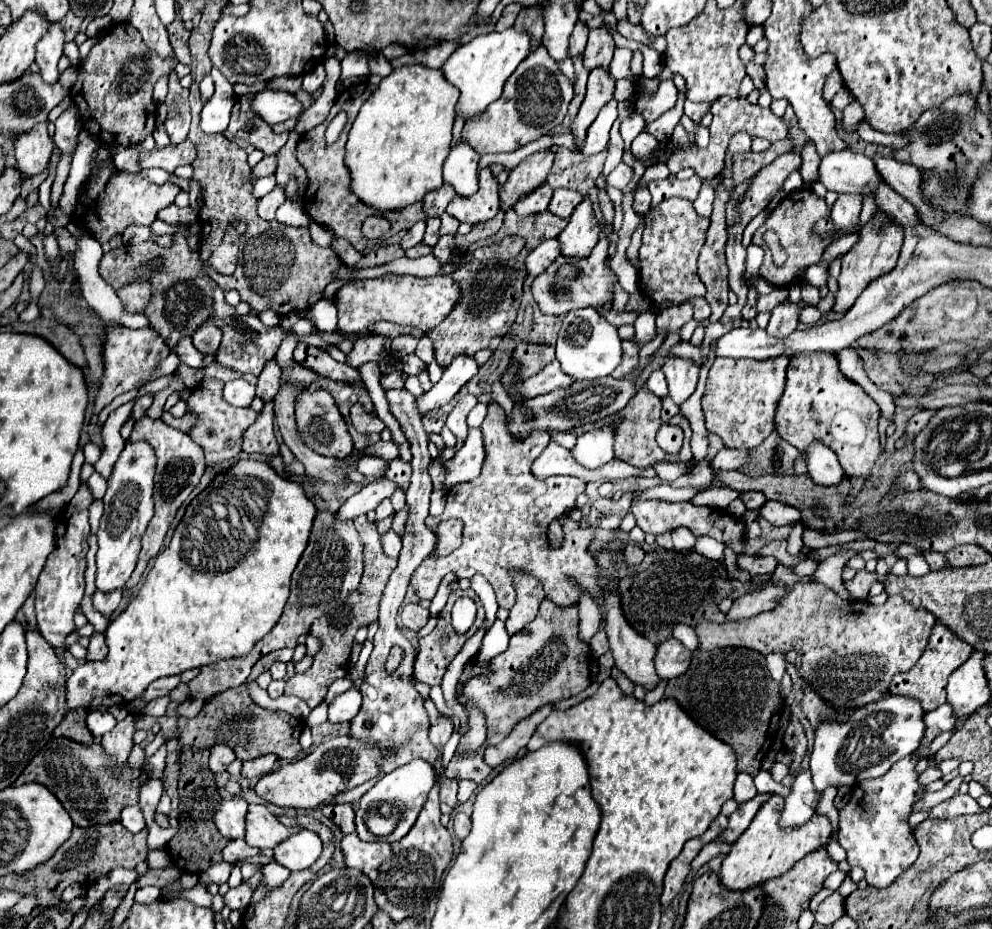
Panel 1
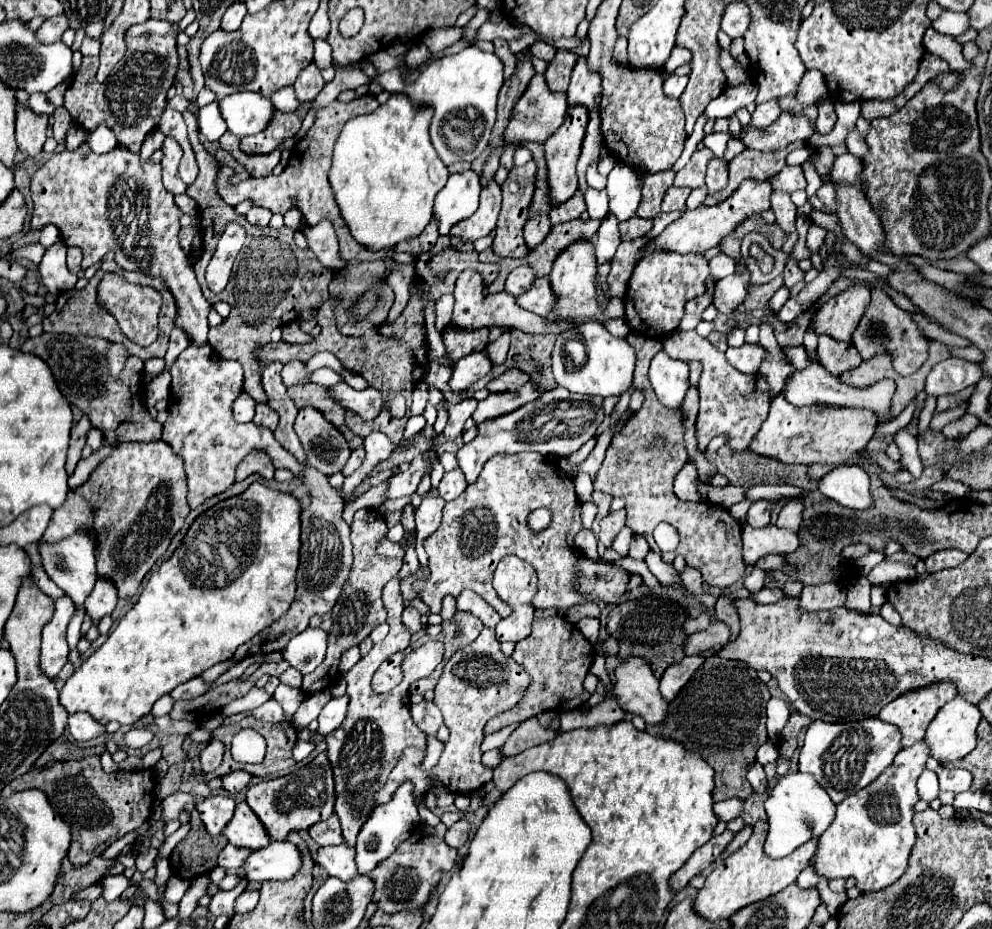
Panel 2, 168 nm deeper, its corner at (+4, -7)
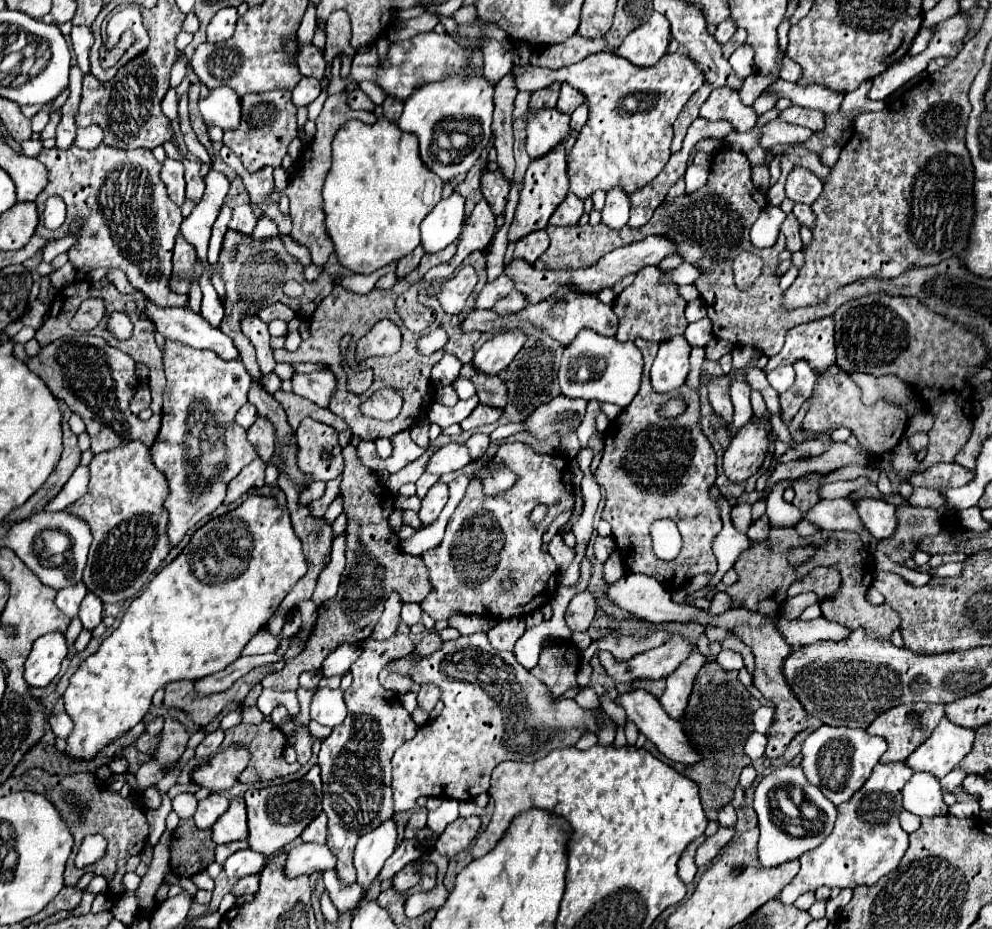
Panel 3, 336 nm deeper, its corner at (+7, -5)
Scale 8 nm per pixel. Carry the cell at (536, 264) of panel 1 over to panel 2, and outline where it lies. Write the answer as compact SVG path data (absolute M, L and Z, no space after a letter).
M516 267L510 275L508 275L508 279L506 279L506 285L504 285L504 291L508 293L508 295L514 295L514 297L518 297L518 295L522 295L524 291L528 291L528 287L532 285L532 281L534 281L534 269L532 267Z

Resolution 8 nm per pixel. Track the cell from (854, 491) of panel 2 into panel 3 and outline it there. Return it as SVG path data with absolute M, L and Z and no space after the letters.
M861 497L855 501L859 517L877 539L889 539L895 533L895 507L883 499Z

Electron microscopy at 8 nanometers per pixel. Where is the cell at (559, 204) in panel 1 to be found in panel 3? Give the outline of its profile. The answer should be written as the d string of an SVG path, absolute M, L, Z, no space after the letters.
M569 193L551 215L549 225L575 225L581 215L583 215L583 201L577 195Z

